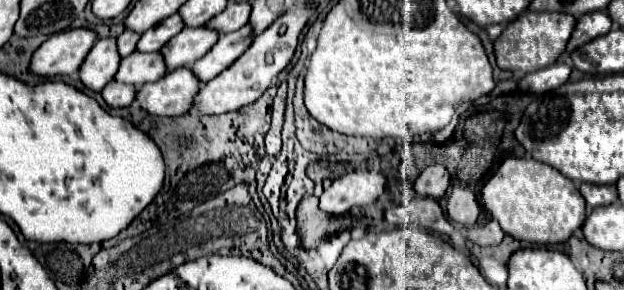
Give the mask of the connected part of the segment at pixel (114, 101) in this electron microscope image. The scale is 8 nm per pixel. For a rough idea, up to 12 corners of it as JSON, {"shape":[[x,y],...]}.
{"shape":[[111,80],[101,90],[109,108],[133,102],[135,88]]}

